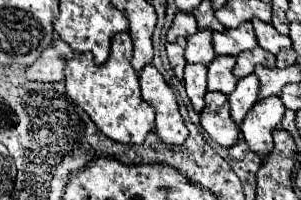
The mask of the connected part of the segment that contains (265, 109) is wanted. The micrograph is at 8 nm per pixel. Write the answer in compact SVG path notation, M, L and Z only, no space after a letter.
M279 97L261 99L251 107L251 111L247 113L241 125L241 131L249 149L257 153L261 159L265 159L269 151L273 151L271 133L281 123L283 113L285 113L285 105L281 103Z

